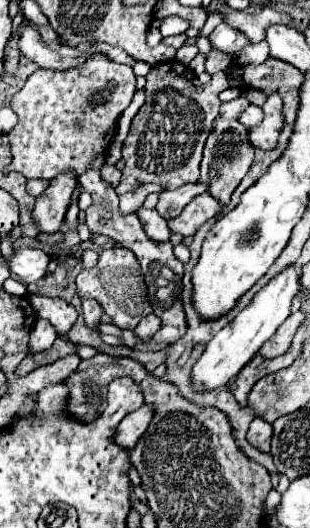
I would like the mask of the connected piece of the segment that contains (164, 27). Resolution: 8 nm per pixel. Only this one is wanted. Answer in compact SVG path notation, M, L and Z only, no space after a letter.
M177 16L166 17L161 20L159 31L163 38L185 33L190 27L189 22Z

